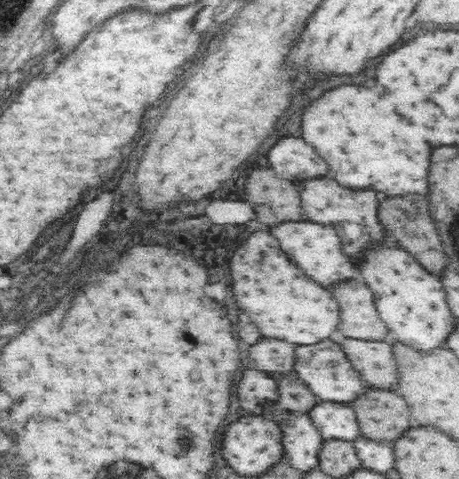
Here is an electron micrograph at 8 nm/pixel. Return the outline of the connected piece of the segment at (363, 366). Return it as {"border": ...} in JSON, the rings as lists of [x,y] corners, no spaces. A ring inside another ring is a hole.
{"border":[[[344,340],[346,354],[350,362],[366,382],[376,388],[390,388],[398,384],[398,364],[394,360],[392,346],[386,342],[372,342],[372,340]]]}

